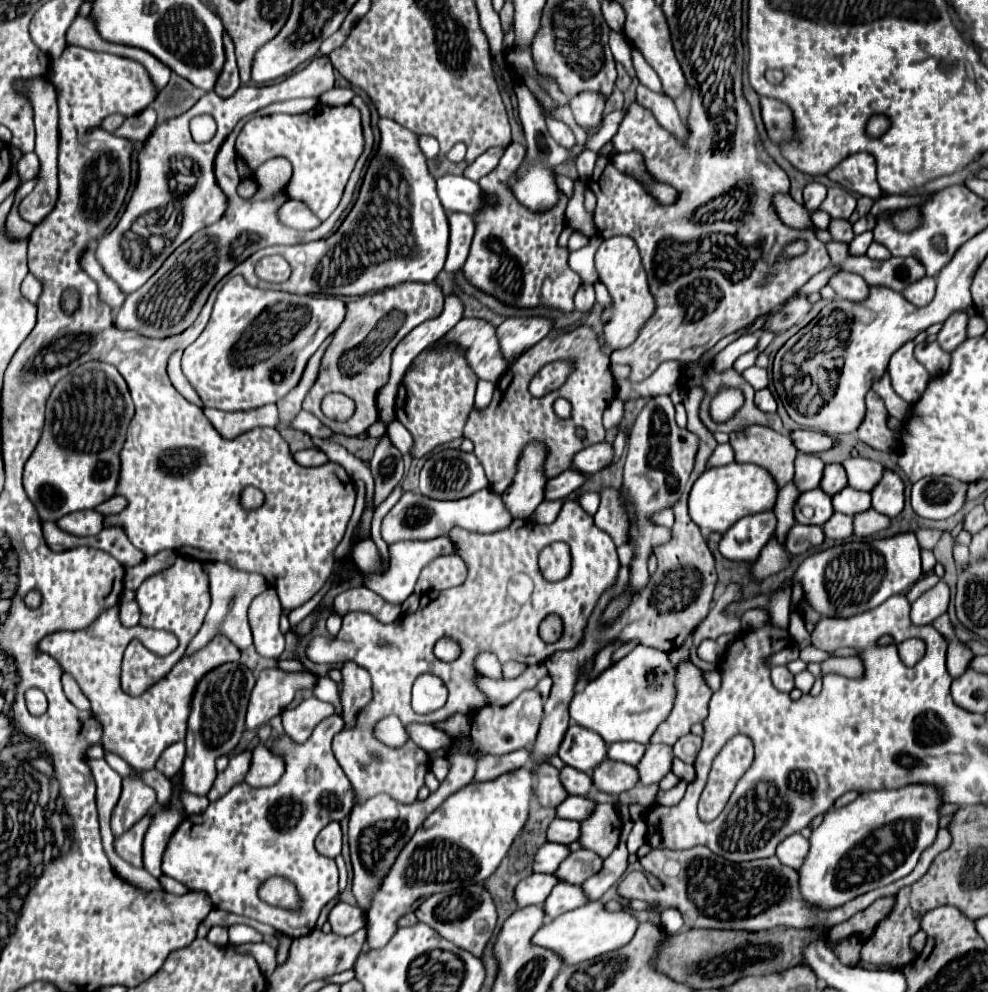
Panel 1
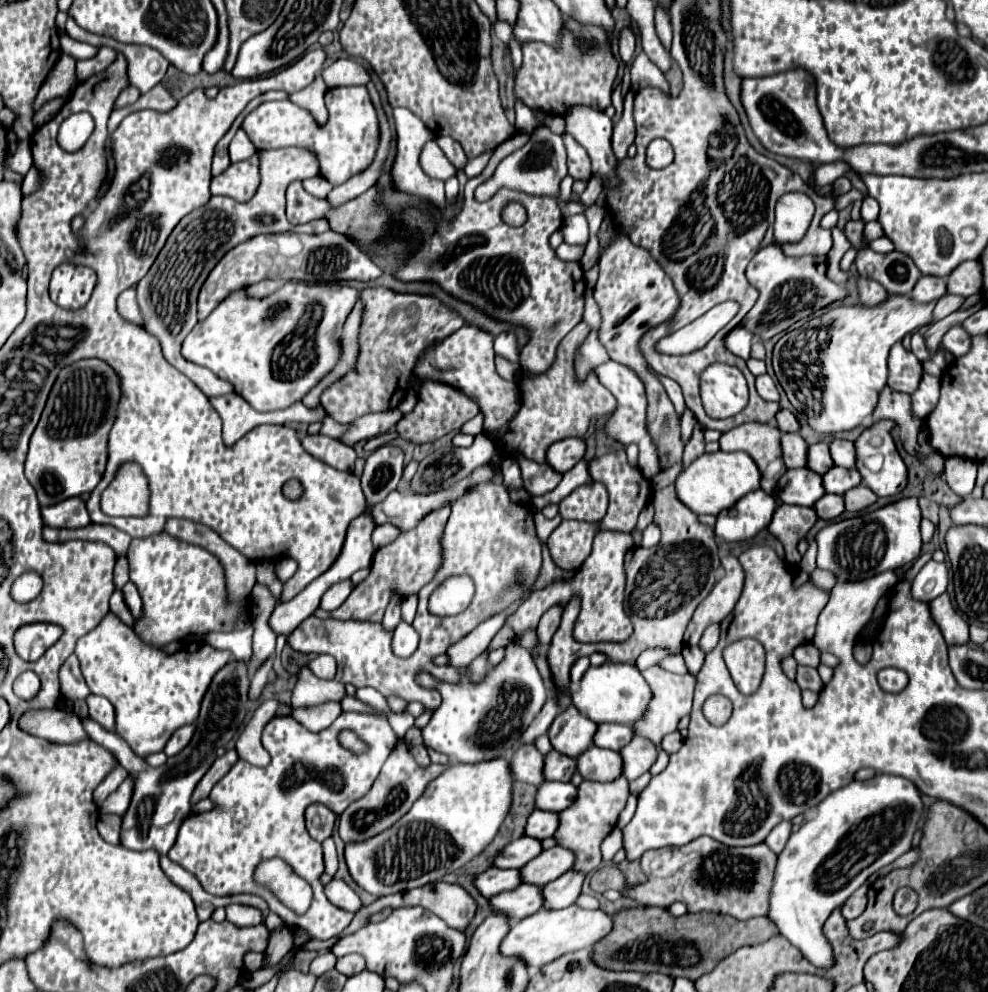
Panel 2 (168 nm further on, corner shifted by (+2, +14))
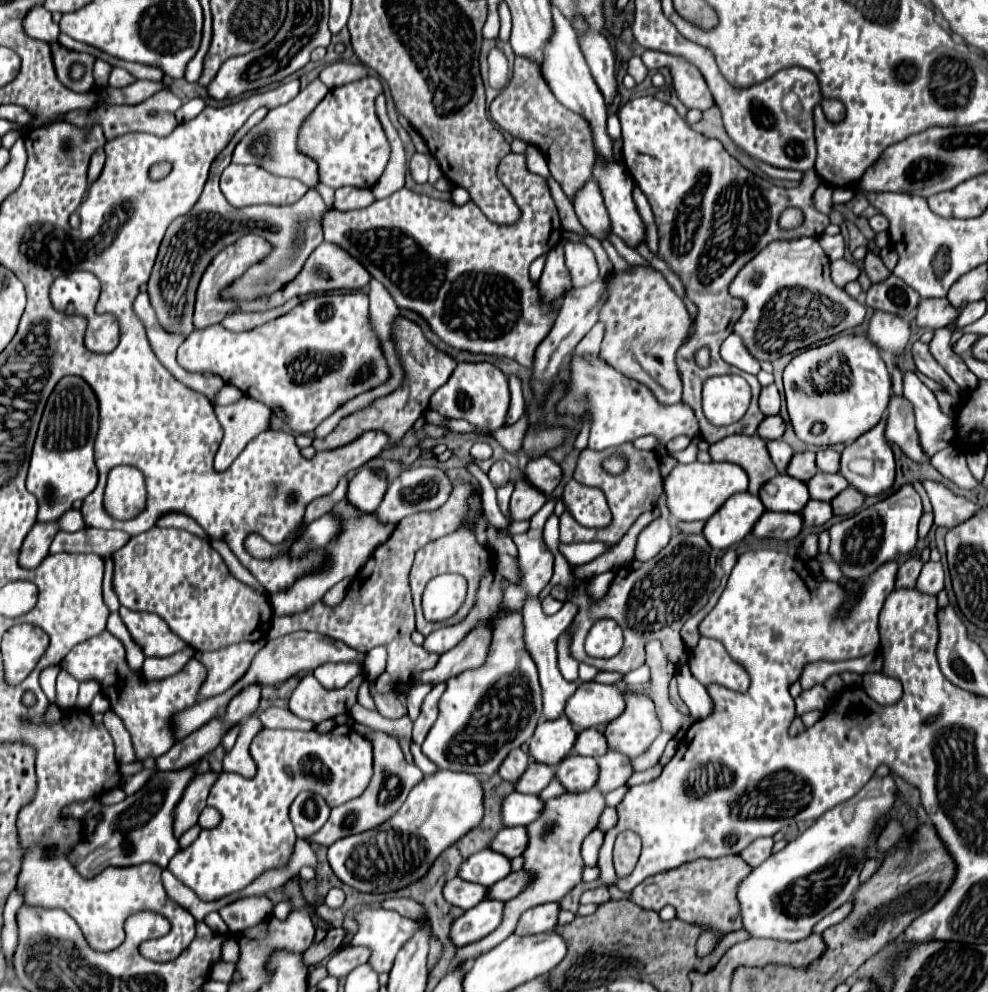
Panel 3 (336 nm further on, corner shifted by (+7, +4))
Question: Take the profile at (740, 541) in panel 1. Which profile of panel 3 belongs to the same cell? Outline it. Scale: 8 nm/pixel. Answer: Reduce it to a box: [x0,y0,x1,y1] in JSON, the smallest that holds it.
[704,495,766,549]

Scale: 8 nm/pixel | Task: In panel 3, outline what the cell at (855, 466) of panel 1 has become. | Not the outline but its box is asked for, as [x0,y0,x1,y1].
[816,449,840,473]

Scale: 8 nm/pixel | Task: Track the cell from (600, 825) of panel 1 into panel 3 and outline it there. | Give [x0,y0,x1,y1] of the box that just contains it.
[456,787,606,963]

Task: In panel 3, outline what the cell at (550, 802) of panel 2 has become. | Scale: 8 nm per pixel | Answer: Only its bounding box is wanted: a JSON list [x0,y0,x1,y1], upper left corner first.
[502,793,544,827]

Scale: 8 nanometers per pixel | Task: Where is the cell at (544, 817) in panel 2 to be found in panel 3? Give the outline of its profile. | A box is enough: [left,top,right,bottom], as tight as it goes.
[492,827,528,859]

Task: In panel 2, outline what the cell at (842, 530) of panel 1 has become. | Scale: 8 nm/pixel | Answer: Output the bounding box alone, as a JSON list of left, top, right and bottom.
[813,495,845,519]

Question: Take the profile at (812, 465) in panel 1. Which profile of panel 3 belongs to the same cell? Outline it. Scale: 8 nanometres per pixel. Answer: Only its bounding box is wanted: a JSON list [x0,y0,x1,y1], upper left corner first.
[766,439,794,473]

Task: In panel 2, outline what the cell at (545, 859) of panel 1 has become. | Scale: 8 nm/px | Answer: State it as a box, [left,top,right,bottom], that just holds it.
[493,837,541,869]

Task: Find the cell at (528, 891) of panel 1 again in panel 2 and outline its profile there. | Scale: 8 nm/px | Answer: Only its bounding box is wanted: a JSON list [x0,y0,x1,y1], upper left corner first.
[475,869,521,897]

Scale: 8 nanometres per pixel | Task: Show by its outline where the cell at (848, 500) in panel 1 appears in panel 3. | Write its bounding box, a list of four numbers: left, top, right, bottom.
[808,473,848,501]

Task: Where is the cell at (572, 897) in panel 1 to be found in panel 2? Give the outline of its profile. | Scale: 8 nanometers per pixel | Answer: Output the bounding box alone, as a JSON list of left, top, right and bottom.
[489,885,543,927]

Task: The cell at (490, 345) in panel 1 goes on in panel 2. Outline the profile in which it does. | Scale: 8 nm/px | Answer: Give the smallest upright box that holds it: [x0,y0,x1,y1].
[415,325,521,439]

